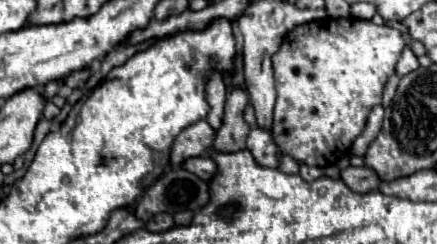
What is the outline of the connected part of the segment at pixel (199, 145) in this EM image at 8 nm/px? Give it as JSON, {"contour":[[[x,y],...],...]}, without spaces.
{"contour":[[[200,120],[198,124],[192,124],[190,128],[184,128],[172,146],[170,162],[172,166],[184,164],[188,158],[196,158],[206,154],[206,150],[214,144],[214,130],[206,120]]]}

